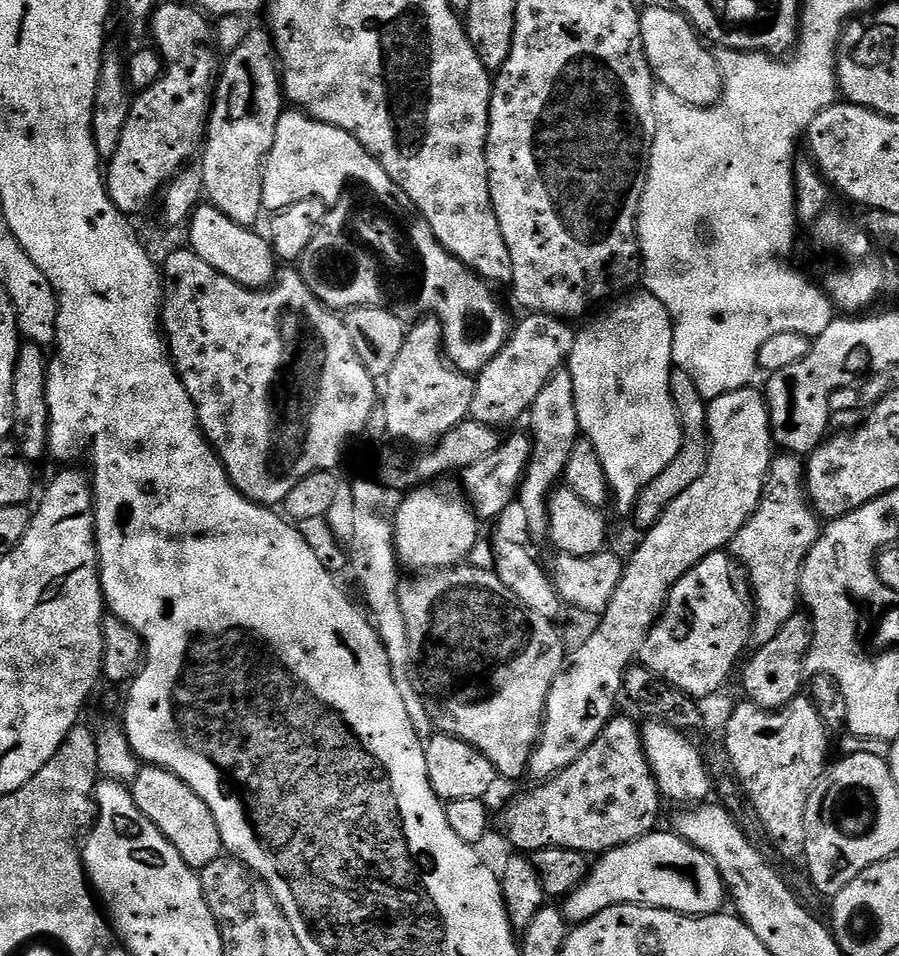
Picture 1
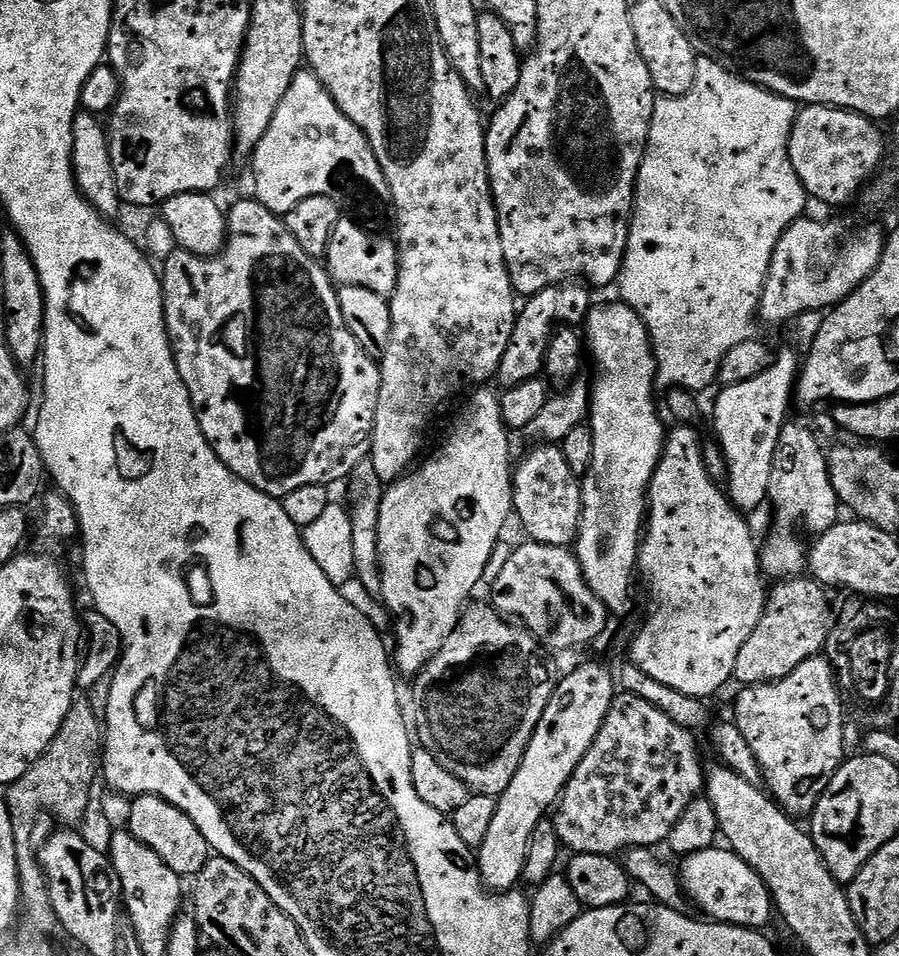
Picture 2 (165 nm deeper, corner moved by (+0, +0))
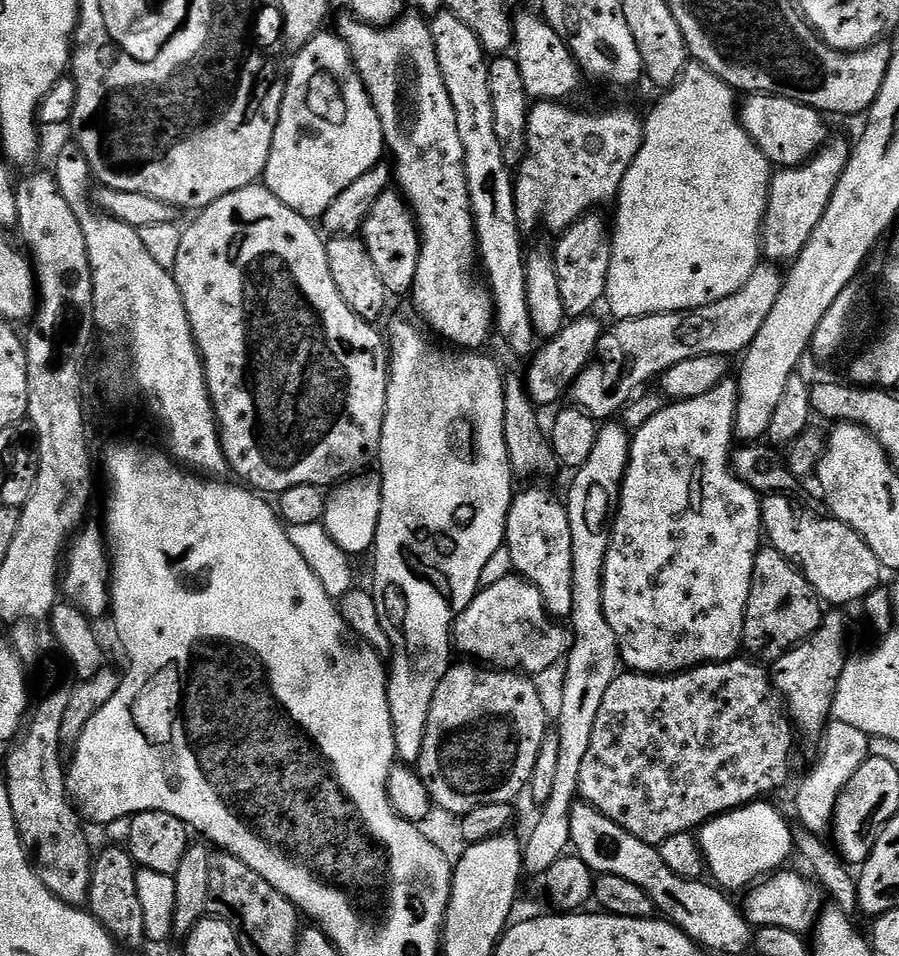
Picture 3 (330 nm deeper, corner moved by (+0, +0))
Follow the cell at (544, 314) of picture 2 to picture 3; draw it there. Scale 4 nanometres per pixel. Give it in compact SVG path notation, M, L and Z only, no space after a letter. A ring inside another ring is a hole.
M589 214L576 220L559 237L554 244L556 269L558 270L558 287L562 293L562 306L573 317L580 318L596 303L605 299L604 291L610 274L612 257L612 233L610 224L600 214Z

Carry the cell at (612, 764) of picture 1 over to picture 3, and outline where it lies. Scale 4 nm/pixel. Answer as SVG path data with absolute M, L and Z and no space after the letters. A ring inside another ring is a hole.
M733 658L723 660L720 664L700 664L697 668L689 668L686 672L677 672L675 674L641 674L631 670L617 675L614 682L610 682L610 690L606 690L606 698L602 698L602 707L598 709L598 718L594 718L594 734L590 738L590 750L586 750L586 759L582 762L582 770L580 771L580 790L579 799L585 804L594 806L606 818L610 818L610 822L618 822L618 826L622 826L622 830L626 830L630 834L634 834L634 838L642 838L642 842L647 844L655 844L657 846L665 844L670 838L674 838L683 832L691 833L693 830L699 829L701 826L713 820L716 816L721 816L724 812L732 812L736 808L743 808L745 804L751 804L759 801L761 798L768 798L771 792L776 792L788 779L792 776L792 755L796 752L797 733L794 731L794 725L786 711L785 705L782 703L777 691L772 687L772 677L769 669L763 663L757 662L752 658Z

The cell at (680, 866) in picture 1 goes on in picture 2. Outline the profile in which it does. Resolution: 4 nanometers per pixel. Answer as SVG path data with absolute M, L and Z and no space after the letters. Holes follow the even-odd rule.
M724 846L698 850L683 857L678 864L678 875L684 885L684 894L693 905L701 908L709 921L733 924L739 928L763 928L774 920L774 905L762 878L738 854Z

